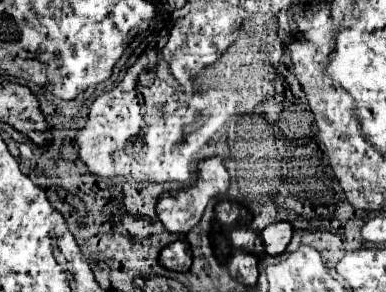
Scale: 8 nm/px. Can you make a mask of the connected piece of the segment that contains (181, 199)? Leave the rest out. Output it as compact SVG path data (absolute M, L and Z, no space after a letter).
M212 157L210 161L202 161L198 165L198 183L194 187L190 187L188 191L174 191L174 193L164 193L158 199L156 211L158 211L158 219L162 221L162 225L166 227L166 231L170 233L188 233L192 227L196 227L204 215L204 209L208 205L208 201L212 197L218 197L222 193L226 193L228 189L228 171L222 165L220 157Z

